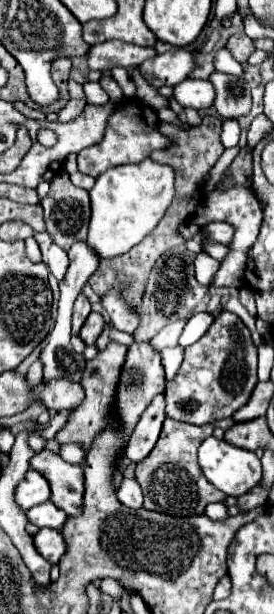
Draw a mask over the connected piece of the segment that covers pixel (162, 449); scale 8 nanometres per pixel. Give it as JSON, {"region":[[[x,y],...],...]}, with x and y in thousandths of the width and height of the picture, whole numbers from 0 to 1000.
{"region":[[[606,678],[591,707],[562,733],[540,739],[533,749],[504,752],[496,759],[496,782],[526,801],[533,831],[599,834],[613,840],[723,840],[723,837],[745,837],[752,821],[825,814],[825,805],[781,795],[752,782],[737,765],[723,765],[715,733],[759,710],[774,710],[774,700],[781,700],[781,691],[708,694],[708,691],[650,687]]]}

